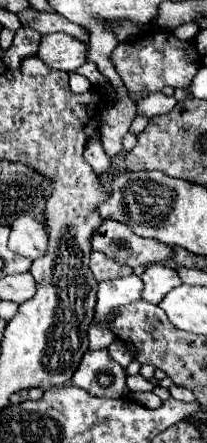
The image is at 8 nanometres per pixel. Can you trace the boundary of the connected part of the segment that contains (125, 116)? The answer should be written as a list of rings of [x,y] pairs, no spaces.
[[[122,95],[114,103],[108,103],[102,111],[102,129],[100,139],[110,157],[122,151],[122,137],[128,133],[130,123],[136,115],[136,103],[130,97]]]

